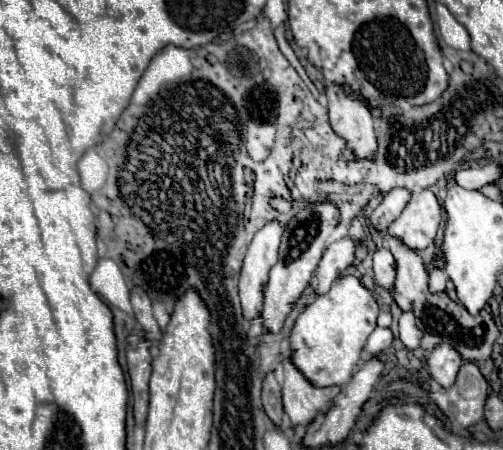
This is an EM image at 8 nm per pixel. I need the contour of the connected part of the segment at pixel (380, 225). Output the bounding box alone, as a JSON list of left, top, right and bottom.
[370,188,410,232]

